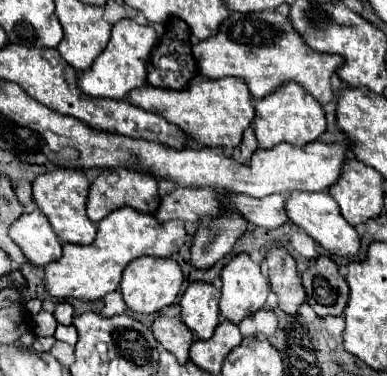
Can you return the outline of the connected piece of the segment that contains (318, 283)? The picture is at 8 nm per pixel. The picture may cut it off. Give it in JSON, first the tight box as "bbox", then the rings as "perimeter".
{"bbox":[300,256,348,318],"perimeter":[[[318,256],[300,276],[306,288],[308,304],[320,318],[342,314],[348,302],[348,284],[328,256]]]}

